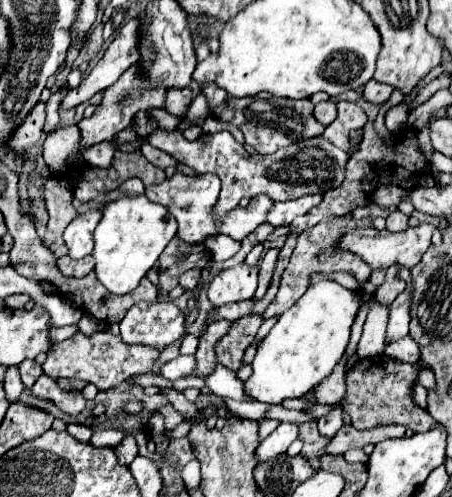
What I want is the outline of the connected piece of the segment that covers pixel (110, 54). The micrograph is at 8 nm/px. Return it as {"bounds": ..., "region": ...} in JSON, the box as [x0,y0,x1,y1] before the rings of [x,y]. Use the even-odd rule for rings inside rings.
{"bounds":[61,16,141,110],"region":[[[139,16],[131,18],[127,24],[123,24],[117,38],[105,50],[99,64],[81,80],[81,84],[75,90],[69,90],[65,94],[65,98],[61,100],[61,108],[69,110],[69,108],[75,108],[75,106],[87,102],[91,96],[105,90],[113,82],[117,82],[119,76],[127,68],[137,64],[137,60],[139,60],[139,52],[137,52],[139,24],[141,24]]]}

